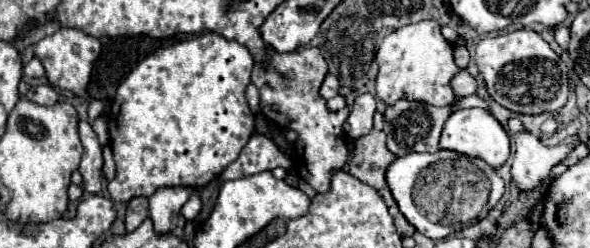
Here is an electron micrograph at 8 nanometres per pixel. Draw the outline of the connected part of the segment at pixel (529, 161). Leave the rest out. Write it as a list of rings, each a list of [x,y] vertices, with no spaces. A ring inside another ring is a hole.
[[[519,132],[515,136],[515,148],[511,166],[513,182],[521,192],[531,192],[539,188],[549,176],[549,170],[573,150],[573,144],[545,146],[535,134]]]

